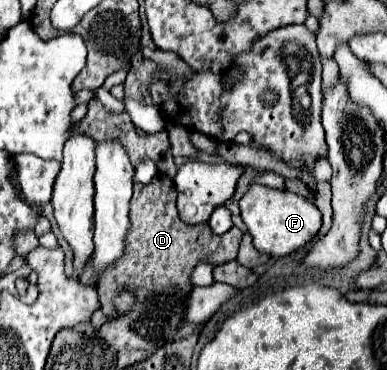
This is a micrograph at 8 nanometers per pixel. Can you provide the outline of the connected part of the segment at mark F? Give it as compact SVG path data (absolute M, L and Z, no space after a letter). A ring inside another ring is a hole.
M253 184L241 198L239 208L241 218L247 224L249 234L253 236L253 246L261 254L269 254L275 258L289 256L301 250L321 230L321 212L317 210L317 206L305 196L299 196L289 190L281 192L261 184Z

